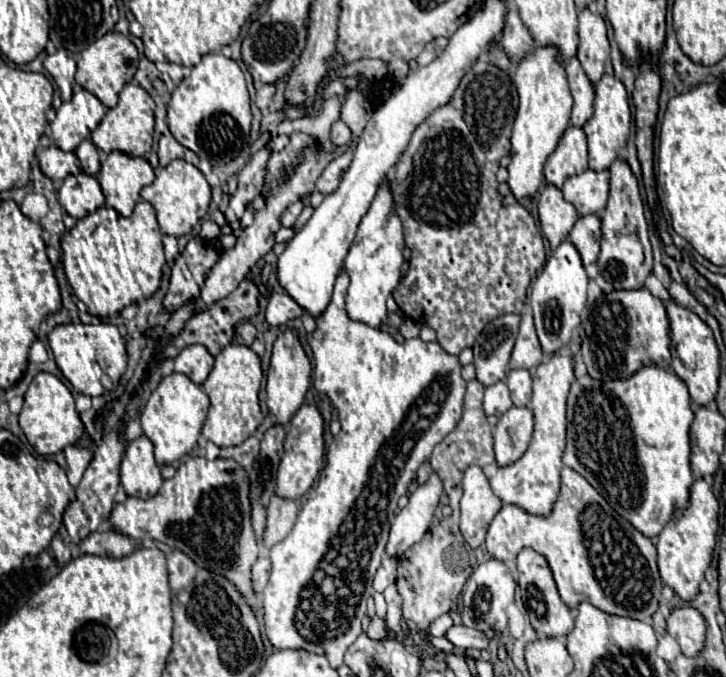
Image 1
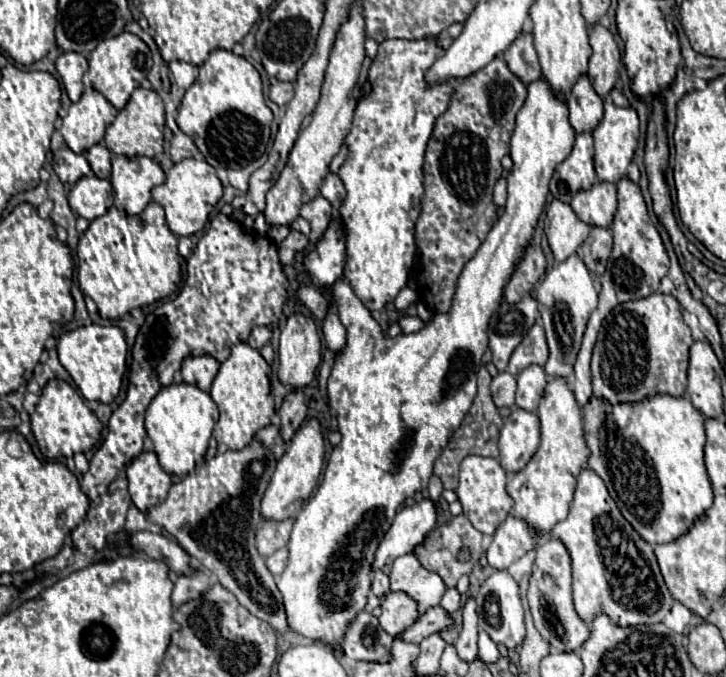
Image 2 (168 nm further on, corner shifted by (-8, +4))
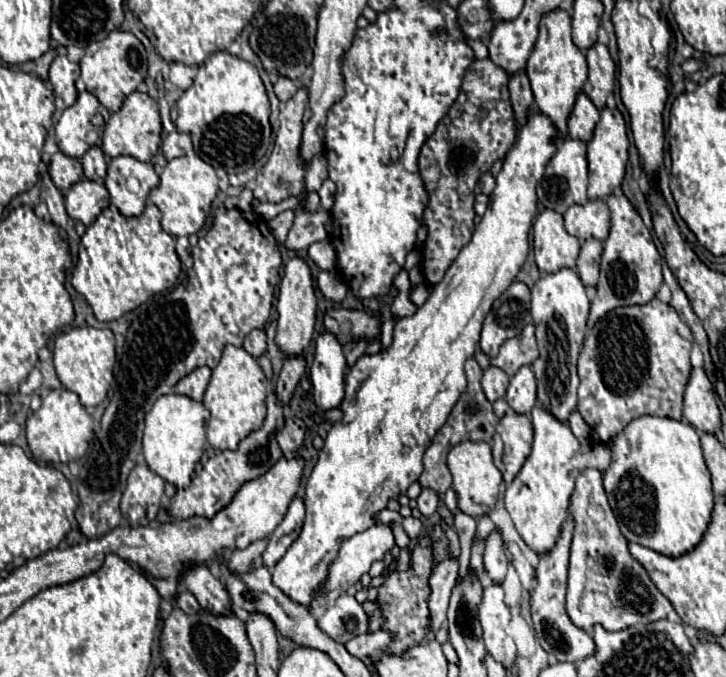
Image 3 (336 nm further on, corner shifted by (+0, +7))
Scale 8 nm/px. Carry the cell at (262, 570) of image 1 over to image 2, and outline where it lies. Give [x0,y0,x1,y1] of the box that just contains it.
[267,547,287,577]

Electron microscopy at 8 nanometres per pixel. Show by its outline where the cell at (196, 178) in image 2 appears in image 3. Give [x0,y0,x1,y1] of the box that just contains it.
[149,154,219,236]

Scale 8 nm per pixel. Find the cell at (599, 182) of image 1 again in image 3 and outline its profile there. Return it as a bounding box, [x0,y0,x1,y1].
[565,200,609,242]

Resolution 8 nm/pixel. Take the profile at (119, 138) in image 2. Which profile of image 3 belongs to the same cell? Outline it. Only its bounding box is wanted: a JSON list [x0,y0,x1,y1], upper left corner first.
[103,92,161,162]

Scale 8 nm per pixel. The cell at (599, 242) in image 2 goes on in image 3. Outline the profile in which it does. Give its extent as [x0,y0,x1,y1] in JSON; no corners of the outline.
[577,238,603,286]

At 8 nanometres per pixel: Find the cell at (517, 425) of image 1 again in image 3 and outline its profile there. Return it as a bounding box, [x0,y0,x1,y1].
[493,408,533,484]

